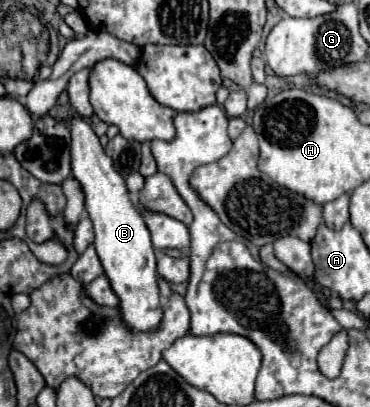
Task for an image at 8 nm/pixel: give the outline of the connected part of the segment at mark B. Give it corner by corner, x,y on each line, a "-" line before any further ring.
72,117
68,121
68,129
70,129
70,151
72,151
72,177
80,183
82,193
84,193
84,207
94,223
94,245
98,251
98,257
104,265
104,273
110,279
110,285
114,289
114,293
120,297
120,311
122,317
126,321
126,325
132,331
152,331
160,325
162,321
162,305
160,305
160,293
158,293
158,283
156,283
156,255
154,255
154,247
150,241
150,231
144,223
142,213
134,207
134,203
130,201
126,183
122,179
122,175
114,169
112,159
108,159
108,155
104,153
96,133
92,131
92,127
82,119
82,117

